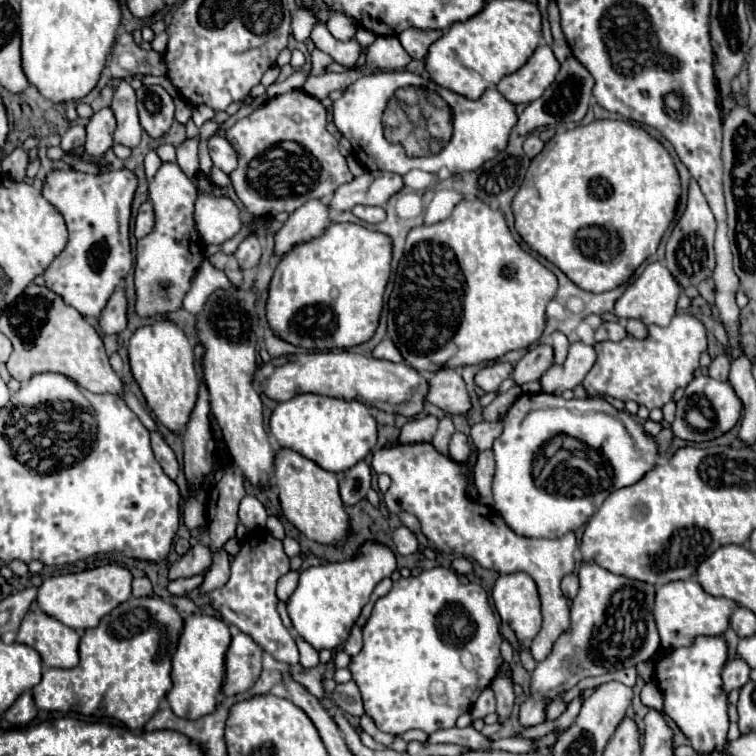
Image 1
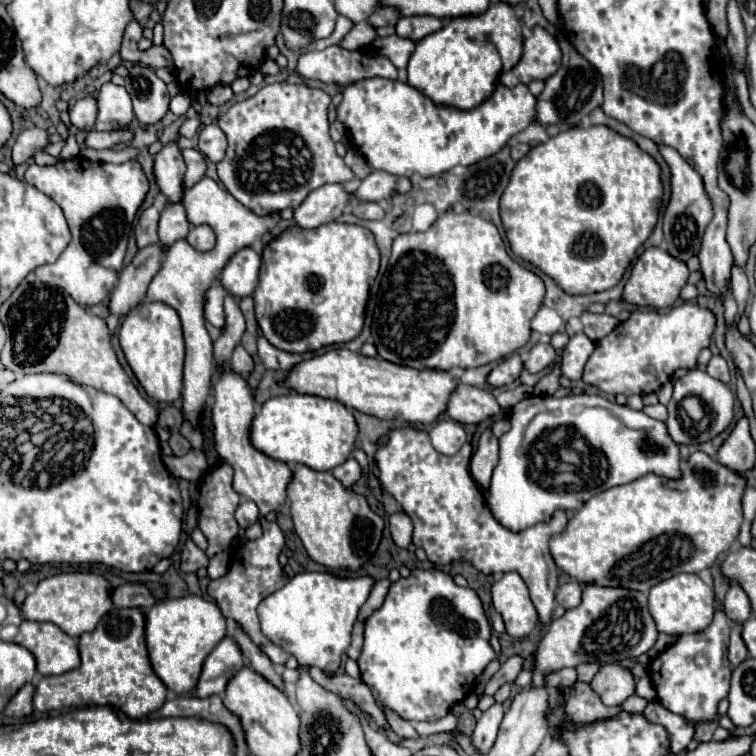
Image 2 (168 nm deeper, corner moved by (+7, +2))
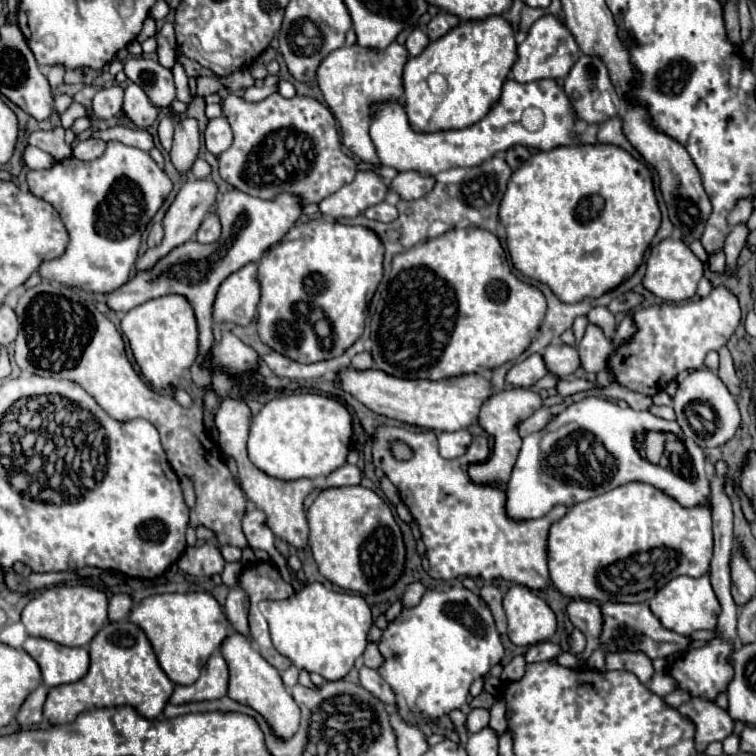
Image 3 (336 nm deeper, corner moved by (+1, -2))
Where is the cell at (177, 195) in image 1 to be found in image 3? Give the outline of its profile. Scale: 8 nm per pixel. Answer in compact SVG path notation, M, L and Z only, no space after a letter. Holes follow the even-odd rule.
M187 118L175 124L173 148L169 152L173 166L179 174L187 174L199 152L199 126L197 120Z

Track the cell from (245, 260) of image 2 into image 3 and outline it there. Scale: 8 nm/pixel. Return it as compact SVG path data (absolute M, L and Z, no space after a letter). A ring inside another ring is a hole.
M245 264L229 276L217 290L217 300L213 306L215 322L237 322L241 326L249 324L257 312L261 298L261 288L257 280L257 264Z

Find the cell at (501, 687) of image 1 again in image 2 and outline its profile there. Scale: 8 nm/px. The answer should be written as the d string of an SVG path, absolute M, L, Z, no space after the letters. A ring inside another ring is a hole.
M493 704L489 710L483 712L483 716L477 720L477 726L475 726L475 732L471 736L473 740L473 746L479 754L487 754L497 738L497 730L499 730L499 724L501 724L501 718L503 718L503 706L501 704Z

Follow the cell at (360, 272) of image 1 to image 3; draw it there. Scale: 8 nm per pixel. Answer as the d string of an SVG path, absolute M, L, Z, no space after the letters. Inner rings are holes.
M319 218L293 226L281 242L263 254L257 266L261 284L257 332L261 340L295 362L311 364L341 356L363 334L367 306L383 278L383 244L369 228Z

